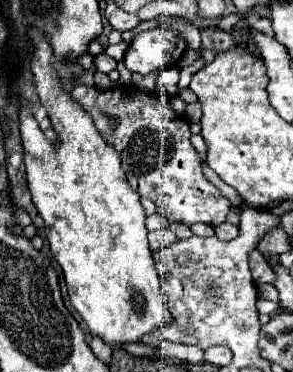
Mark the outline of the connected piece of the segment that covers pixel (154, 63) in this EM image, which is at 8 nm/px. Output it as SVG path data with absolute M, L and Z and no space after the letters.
M157 27L139 33L131 41L123 63L131 73L145 75L149 71L161 71L169 65L177 65L185 49L185 41L179 35L165 27Z

